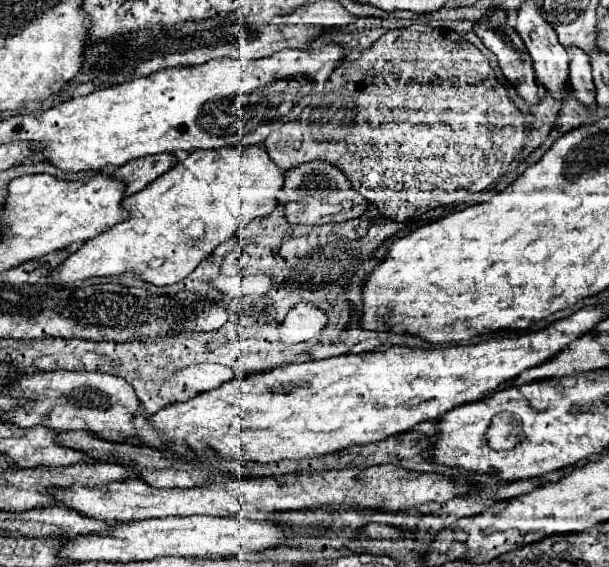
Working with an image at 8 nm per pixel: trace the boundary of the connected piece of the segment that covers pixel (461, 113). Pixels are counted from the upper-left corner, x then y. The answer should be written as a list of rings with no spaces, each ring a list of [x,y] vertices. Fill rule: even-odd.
[[[417,20],[411,22],[415,24],[407,28],[395,28],[403,32],[403,36],[393,36],[393,42],[397,42],[397,52],[405,52],[405,48],[445,48],[443,42],[451,42],[451,48],[471,48],[467,50],[471,58],[451,56],[463,52],[449,48],[449,52],[443,52],[447,56],[441,56],[441,60],[427,62],[403,58],[399,70],[383,72],[373,68],[373,62],[379,64],[383,54],[362,54],[356,60],[367,60],[363,62],[363,66],[340,65],[336,68],[328,80],[331,88],[325,86],[327,94],[317,94],[311,100],[311,104],[303,110],[303,116],[299,116],[299,120],[283,124],[281,128],[277,128],[277,132],[271,132],[263,142],[271,160],[283,170],[313,160],[323,160],[341,168],[341,172],[345,172],[347,180],[353,184],[353,190],[357,194],[363,194],[365,200],[369,200],[381,216],[391,218],[395,222],[407,222],[409,218],[433,210],[437,206],[435,198],[431,198],[433,190],[485,190],[491,182],[495,182],[509,170],[511,162],[523,152],[525,142],[531,136],[531,128],[527,128],[525,124],[525,114],[509,98],[511,86],[507,82],[499,82],[499,78],[493,72],[493,66],[487,62],[487,58],[481,54],[477,46],[473,46],[453,30],[433,28]],[[357,106],[371,110],[387,110],[357,112]]]

